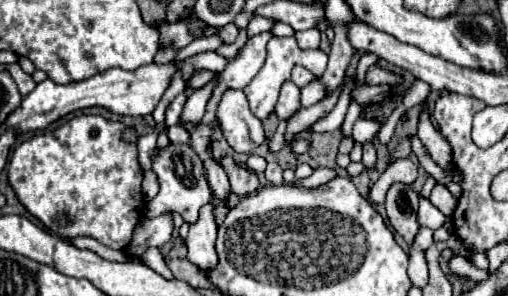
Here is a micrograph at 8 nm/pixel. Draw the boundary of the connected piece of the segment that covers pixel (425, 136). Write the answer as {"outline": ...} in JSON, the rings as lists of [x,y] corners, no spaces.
{"outline":[[[423,106],[421,108],[421,116],[419,116],[419,132],[417,132],[419,140],[425,144],[425,148],[429,150],[431,158],[443,166],[451,170],[451,148],[447,144],[447,140],[443,140],[443,136],[439,134],[439,130],[435,130],[435,126],[431,124],[429,118],[429,108]]]}

